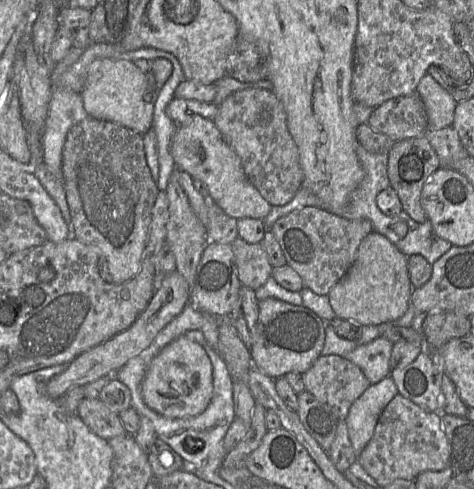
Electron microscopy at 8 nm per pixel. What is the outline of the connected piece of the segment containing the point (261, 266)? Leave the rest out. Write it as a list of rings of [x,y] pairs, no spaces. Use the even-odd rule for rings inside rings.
[[[239,237],[231,245],[241,286],[256,291],[271,277],[272,266],[266,251],[261,243],[249,244]]]

